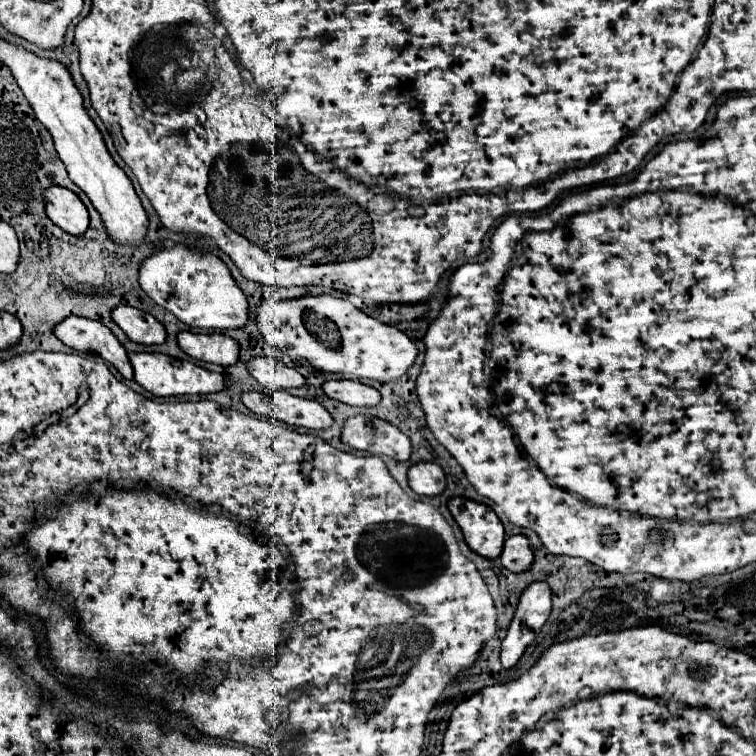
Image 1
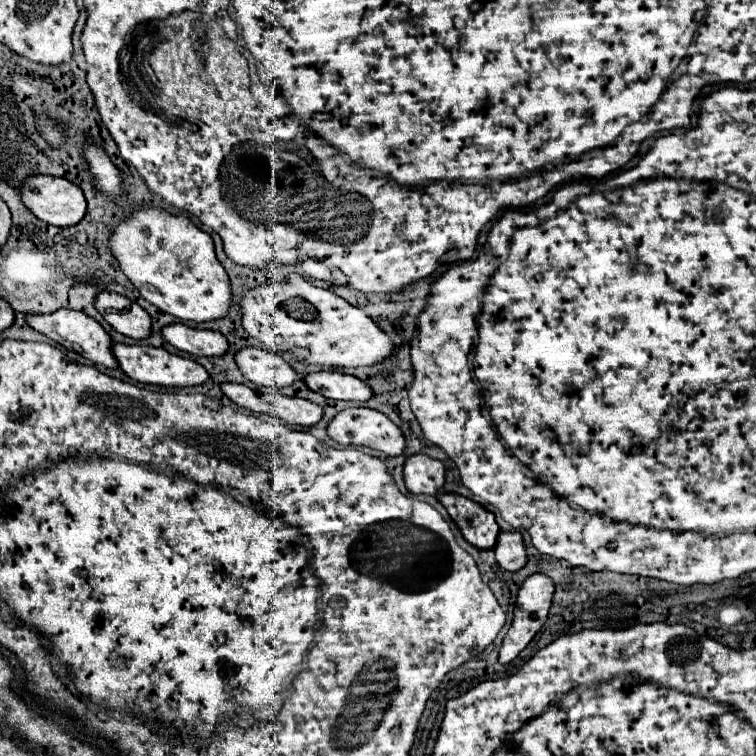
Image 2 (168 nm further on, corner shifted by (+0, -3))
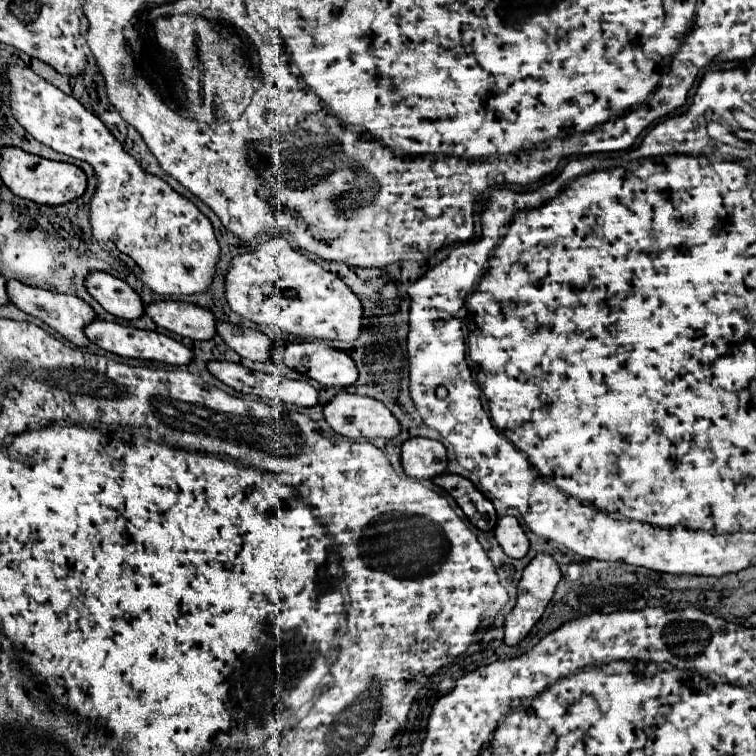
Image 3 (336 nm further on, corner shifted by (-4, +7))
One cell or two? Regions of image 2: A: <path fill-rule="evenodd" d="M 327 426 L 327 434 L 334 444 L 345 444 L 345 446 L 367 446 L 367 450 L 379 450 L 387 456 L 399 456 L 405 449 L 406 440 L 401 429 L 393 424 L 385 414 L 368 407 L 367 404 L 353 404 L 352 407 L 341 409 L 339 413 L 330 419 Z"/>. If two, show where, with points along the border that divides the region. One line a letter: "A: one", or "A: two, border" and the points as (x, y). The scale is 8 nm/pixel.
A: one

